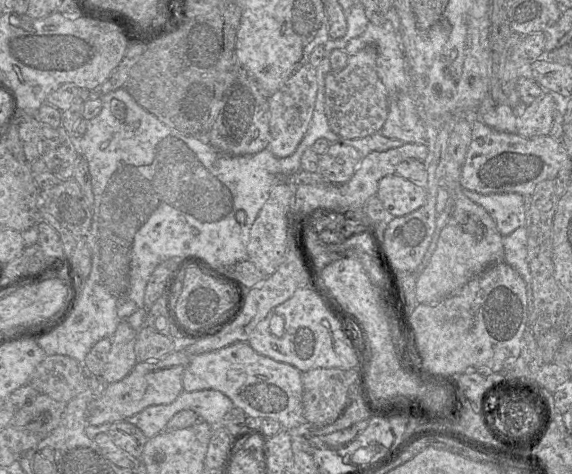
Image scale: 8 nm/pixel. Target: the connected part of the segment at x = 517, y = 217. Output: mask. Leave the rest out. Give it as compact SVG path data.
M464 191L471 201L491 215L503 237L525 225L528 201L524 196L518 193L480 194Z

